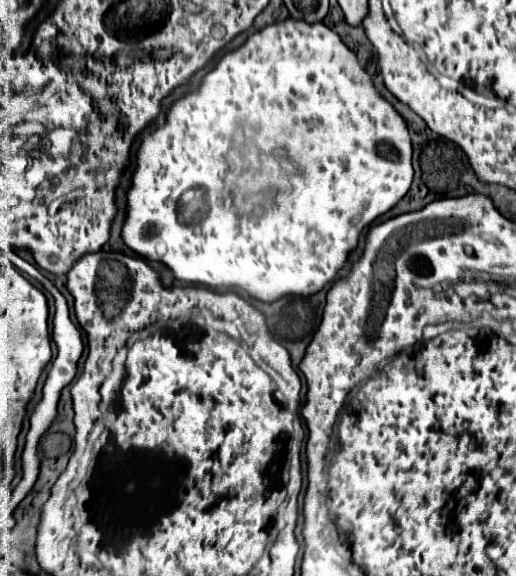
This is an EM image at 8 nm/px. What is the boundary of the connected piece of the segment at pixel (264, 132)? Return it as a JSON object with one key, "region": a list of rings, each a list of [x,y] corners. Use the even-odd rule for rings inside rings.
{"region":[[[286,18],[282,22],[264,26],[262,30],[254,32],[240,48],[224,54],[218,64],[202,78],[196,90],[188,92],[184,98],[176,100],[174,106],[170,106],[164,124],[142,138],[138,148],[138,164],[132,172],[132,184],[126,190],[126,218],[120,236],[130,250],[150,262],[164,264],[174,274],[174,278],[185,285],[222,288],[260,302],[274,302],[284,296],[312,296],[336,278],[336,274],[346,264],[348,254],[358,246],[362,230],[406,196],[412,184],[412,176],[412,140],[408,126],[398,110],[378,94],[372,78],[360,66],[356,52],[352,52],[342,42],[342,38],[322,22],[308,24],[296,18]],[[281,146],[288,148],[290,158],[279,155]]]}

